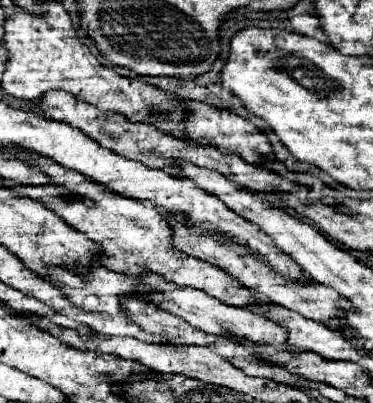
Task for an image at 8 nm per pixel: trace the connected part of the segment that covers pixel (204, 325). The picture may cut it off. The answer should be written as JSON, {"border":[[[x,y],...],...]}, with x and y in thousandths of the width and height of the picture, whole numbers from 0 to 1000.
{"border":[[[383,682],[378,702],[416,717],[416,727],[394,732],[394,742],[410,757],[421,757],[421,762],[432,762],[475,787],[491,787],[501,801],[512,801],[517,811],[534,811],[550,826],[609,836],[609,841],[630,836],[641,846],[662,841],[662,846],[678,846],[684,856],[721,856],[721,861],[737,861],[743,871],[769,871],[769,876],[807,876],[812,871],[802,861],[769,856],[769,816],[764,811],[753,811],[732,792],[716,792],[684,772],[609,762],[603,752],[566,742],[566,732],[544,732],[544,722],[523,722],[523,717],[501,717],[501,712],[458,712],[458,702],[437,702],[437,692],[416,692],[416,682]]]}

